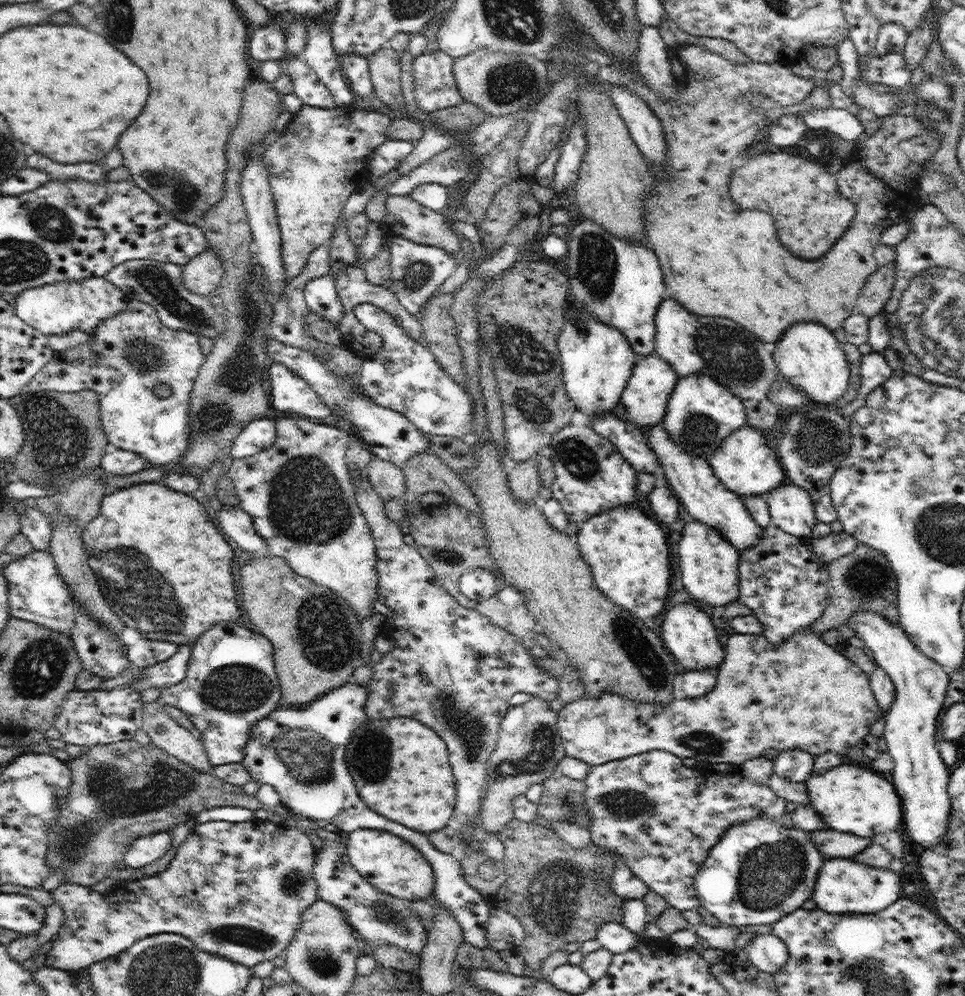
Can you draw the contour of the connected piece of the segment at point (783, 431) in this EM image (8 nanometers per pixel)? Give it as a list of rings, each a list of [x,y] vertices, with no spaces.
[[[868,353],[863,356],[861,360],[861,381],[860,391],[855,400],[849,402],[846,407],[838,407],[835,405],[824,404],[823,402],[816,402],[814,408],[810,408],[804,414],[794,414],[792,418],[786,416],[783,418],[781,425],[776,430],[776,440],[778,440],[778,456],[783,469],[785,470],[786,478],[790,478],[796,486],[801,486],[812,499],[814,503],[815,517],[820,522],[830,524],[837,519],[837,512],[832,504],[830,496],[830,481],[836,467],[844,462],[845,454],[848,452],[851,445],[850,422],[856,410],[864,406],[866,398],[874,388],[884,384],[886,380],[891,377],[893,373],[892,368],[888,365],[886,358],[881,353]]]

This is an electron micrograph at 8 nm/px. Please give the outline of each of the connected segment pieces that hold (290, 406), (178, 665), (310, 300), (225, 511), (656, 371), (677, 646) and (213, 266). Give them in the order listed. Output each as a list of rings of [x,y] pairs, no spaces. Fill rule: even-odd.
[[[275,362],[269,369],[272,388],[270,401],[276,410],[291,417],[332,421],[332,409],[300,375],[281,362]]]
[[[179,645],[176,654],[169,660],[144,668],[143,676],[138,676],[140,678],[138,683],[134,683],[131,686],[141,692],[142,689],[147,689],[148,687],[163,689],[179,683],[186,677],[190,650],[192,649],[192,645]]]
[[[328,274],[313,278],[304,289],[305,301],[310,311],[316,312],[330,322],[339,322],[344,307],[336,290],[336,278]]]
[[[224,504],[216,514],[220,518],[220,528],[224,530],[224,534],[236,540],[240,548],[254,553],[261,548],[267,548],[267,542],[254,528],[252,517],[240,505]]]
[[[656,351],[648,356],[638,356],[624,393],[621,395],[621,403],[625,406],[622,414],[643,432],[663,422],[668,400],[678,379],[676,371],[663,358],[660,358]]]
[[[680,604],[666,612],[662,624],[662,638],[665,646],[686,671],[704,669],[718,670],[724,661],[725,647],[718,640],[718,634],[713,626],[712,618],[692,604]]]
[[[208,245],[204,253],[196,256],[182,271],[184,286],[202,296],[212,296],[218,291],[218,286],[224,276],[224,267],[220,255]]]

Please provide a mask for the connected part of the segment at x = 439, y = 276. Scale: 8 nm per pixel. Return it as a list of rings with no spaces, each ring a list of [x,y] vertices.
[[[389,234],[383,240],[388,246],[391,264],[390,289],[396,293],[401,305],[415,316],[420,316],[423,306],[436,294],[437,288],[448,278],[460,264],[460,256],[447,253],[437,247],[416,244],[401,236]]]

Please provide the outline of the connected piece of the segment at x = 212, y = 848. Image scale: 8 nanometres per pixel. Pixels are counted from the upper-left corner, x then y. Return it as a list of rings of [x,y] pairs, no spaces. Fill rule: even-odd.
[[[256,818],[246,822],[210,821],[196,824],[187,835],[186,840],[177,848],[174,858],[164,872],[158,872],[158,874],[149,878],[142,878],[142,880],[119,882],[112,891],[105,894],[97,893],[90,887],[68,882],[63,882],[52,891],[55,902],[62,906],[66,918],[57,934],[52,938],[54,943],[52,949],[45,956],[45,966],[71,972],[88,969],[91,964],[124,952],[140,939],[160,933],[181,934],[189,938],[200,950],[229,958],[234,962],[247,966],[249,969],[259,962],[273,961],[277,956],[287,954],[287,948],[296,936],[296,931],[301,927],[302,913],[319,898],[317,884],[312,878],[316,855],[317,852],[312,845],[312,841],[310,841],[310,837],[304,831],[302,832],[294,827],[277,825],[270,821],[264,822]]]

